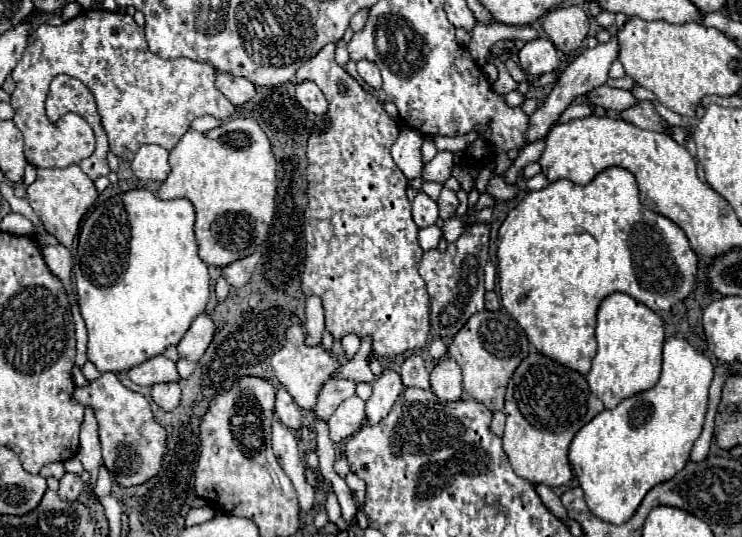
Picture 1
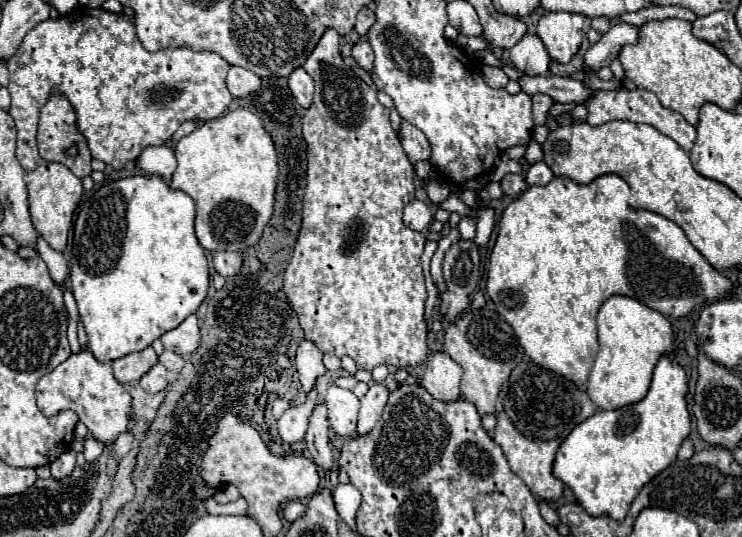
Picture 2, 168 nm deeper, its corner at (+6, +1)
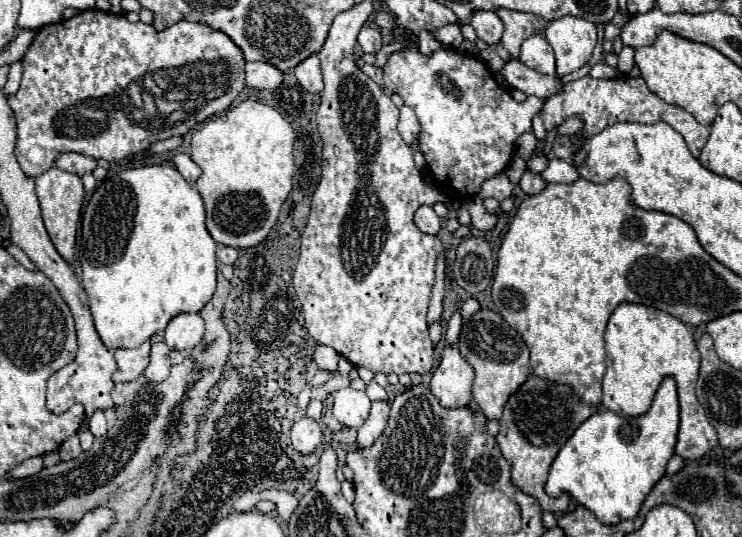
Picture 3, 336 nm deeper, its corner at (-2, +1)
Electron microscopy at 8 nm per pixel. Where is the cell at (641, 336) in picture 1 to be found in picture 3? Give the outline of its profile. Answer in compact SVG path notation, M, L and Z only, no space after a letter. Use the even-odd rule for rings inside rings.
M622 303L614 309L604 337L608 369L602 381L602 405L622 417L638 417L650 409L660 383L666 377L674 377L678 383L680 415L686 417L686 421L680 421L674 453L684 461L694 461L710 453L718 445L718 437L694 393L700 353L688 327L664 311L636 303Z

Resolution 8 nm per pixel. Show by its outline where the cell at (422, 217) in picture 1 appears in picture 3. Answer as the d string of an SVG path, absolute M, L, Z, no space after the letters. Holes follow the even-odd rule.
M428 205L418 207L418 211L414 215L414 223L422 233L428 233L428 235L436 235L440 231L440 219L434 213L434 209Z

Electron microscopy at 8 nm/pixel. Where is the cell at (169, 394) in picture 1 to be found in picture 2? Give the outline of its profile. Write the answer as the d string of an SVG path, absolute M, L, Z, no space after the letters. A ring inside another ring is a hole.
M162 363L154 365L142 379L140 379L140 387L148 393L160 393L164 391L168 385L168 371Z

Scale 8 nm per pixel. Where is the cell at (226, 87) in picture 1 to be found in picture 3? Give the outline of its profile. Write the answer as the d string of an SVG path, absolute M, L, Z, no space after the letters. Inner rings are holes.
M248 63L246 65L246 85L254 89L276 89L284 81L284 71L272 63Z

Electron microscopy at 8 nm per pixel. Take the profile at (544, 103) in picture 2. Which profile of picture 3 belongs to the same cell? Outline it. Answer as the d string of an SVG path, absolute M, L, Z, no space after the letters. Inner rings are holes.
M620 73L612 79L592 79L590 75L586 75L582 79L570 81L562 87L562 91L558 91L550 99L546 99L546 103L542 107L542 113L544 113L546 131L552 131L554 127L562 125L570 117L580 117L584 121L584 127L578 131L578 135L584 137L584 139L600 133L608 125L614 125L614 123L620 123L620 121L630 121L630 123L658 123L658 121L664 121L668 125L672 125L684 137L684 141L686 141L686 145L688 145L688 149L694 157L700 157L700 151L710 137L710 127L708 125L700 125L682 107L674 107L674 105L668 105L666 101L662 101L658 95L654 95L646 87L642 77L630 77L626 73Z

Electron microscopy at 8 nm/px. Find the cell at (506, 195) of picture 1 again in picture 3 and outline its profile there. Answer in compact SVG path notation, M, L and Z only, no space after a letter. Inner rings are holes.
M526 171L526 173L522 175L522 179L520 179L520 187L522 187L524 193L536 195L536 193L540 193L540 191L546 187L546 181L542 179L542 175L532 173L532 171Z

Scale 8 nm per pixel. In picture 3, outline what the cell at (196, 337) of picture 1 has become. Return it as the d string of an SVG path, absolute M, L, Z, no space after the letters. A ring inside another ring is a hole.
M180 313L166 327L166 345L176 351L194 349L204 337L204 321L198 313Z

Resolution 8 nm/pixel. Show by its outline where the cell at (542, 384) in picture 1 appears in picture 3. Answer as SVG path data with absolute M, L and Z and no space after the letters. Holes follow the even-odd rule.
M530 375L528 381L508 399L508 403L504 407L504 415L500 419L500 431L496 435L496 441L498 441L498 447L504 455L504 459L512 467L512 471L510 471L512 483L526 495L536 497L542 511L550 511L550 513L566 511L570 499L568 497L548 497L544 493L544 483L548 479L550 465L552 465L554 457L558 455L560 447L576 431L576 427L596 411L598 411L596 407L584 405L572 393L570 387L550 383L546 379L538 379L536 375Z

